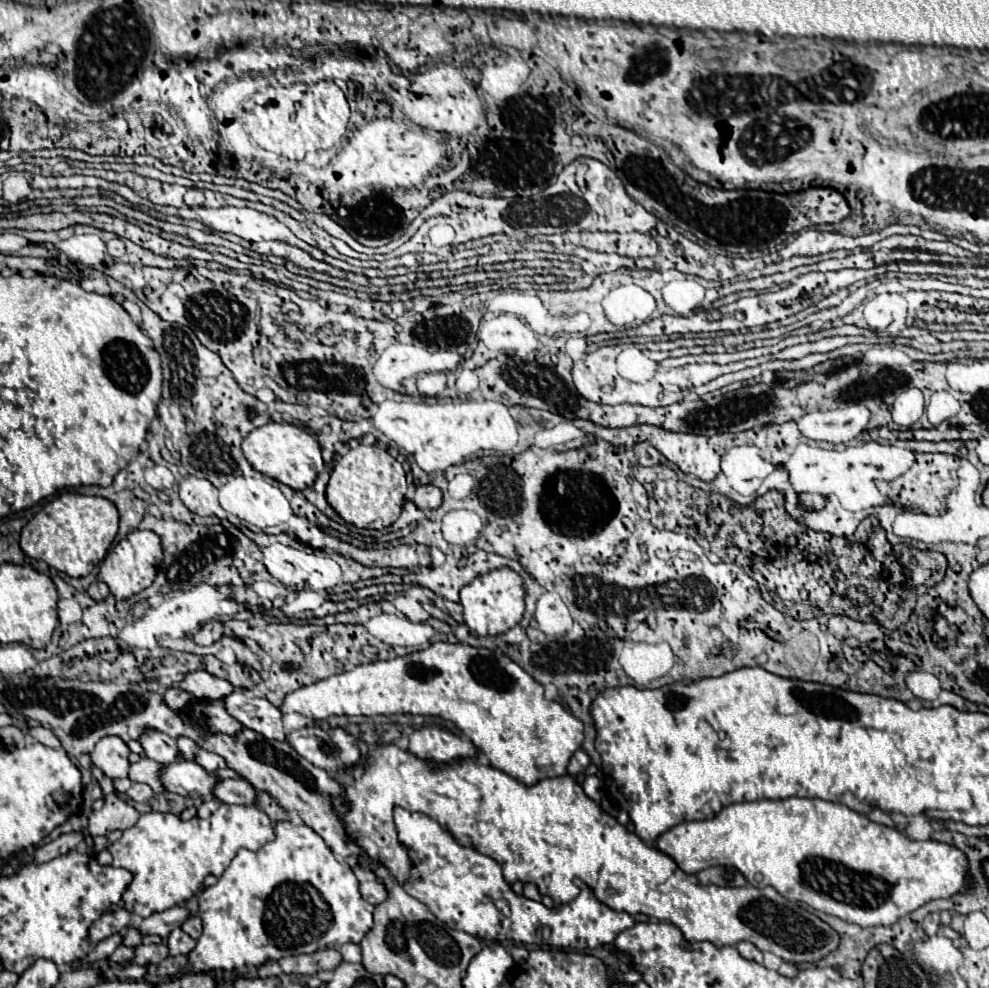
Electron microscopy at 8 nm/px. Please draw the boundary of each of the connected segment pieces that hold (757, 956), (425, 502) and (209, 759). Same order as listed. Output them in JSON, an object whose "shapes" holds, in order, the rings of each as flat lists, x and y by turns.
{"shapes":[[[741,941,737,943,737,949,739,953,749,959,749,961,755,961,755,963,763,963,763,951,759,951,751,941]],[[430,484,419,485,417,493,413,497,413,503,419,509,437,509,441,505,441,499,443,499,443,493,441,493,439,487]],[[199,749,199,751,197,751,195,761,197,761,203,769,207,769,207,771,215,771,215,769,223,769,223,767,227,767,223,757,219,757,217,753,205,751,205,749]]]}

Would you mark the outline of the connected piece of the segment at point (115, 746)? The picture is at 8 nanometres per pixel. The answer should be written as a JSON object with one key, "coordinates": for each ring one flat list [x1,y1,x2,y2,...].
{"coordinates":[[107,735,95,745,95,749,91,753,91,761,107,777,115,779,115,777,127,777,129,755,131,755,131,751,121,737]]}

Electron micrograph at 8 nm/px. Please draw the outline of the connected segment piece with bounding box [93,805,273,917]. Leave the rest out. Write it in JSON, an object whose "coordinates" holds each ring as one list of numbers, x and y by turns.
{"coordinates":[[221,805,215,813,211,813,209,819,193,817,189,821,183,821,173,813,145,813,139,817,137,825,125,829,123,837,115,843,111,843,107,837,93,837,93,849,107,849,113,855,113,867,123,867,133,871,135,877,123,895,125,909,131,915,149,917,155,911,165,911,191,899,203,887,203,879,209,873,219,877,229,867,233,857,239,853,239,849,245,847,257,851,261,845,269,843,271,839,273,839,273,823,255,805]]}

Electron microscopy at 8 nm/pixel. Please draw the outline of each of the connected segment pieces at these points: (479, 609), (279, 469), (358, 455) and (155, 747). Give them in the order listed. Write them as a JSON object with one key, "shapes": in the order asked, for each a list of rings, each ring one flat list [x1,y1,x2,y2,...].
{"shapes":[[[501,567,485,575,479,575,461,589,465,625,477,635,501,635,521,621,525,613,525,597,527,591,523,577,509,567]],[[269,421,267,425,253,429,243,439,243,453,245,453,245,459,253,465,253,469,289,485,295,491,311,487,319,475,319,469,323,469,321,447,317,439,311,433,307,433,303,427,297,427,291,423]],[[359,445,343,455,333,467,327,485,327,501,347,523,353,523,355,527,385,529,399,517,405,503,405,497,399,491,399,483,403,479,405,469,395,457,375,445]],[[149,731,145,733,145,737,139,737,139,743,145,749,145,755,157,763,169,765,179,761,179,749,177,749,177,741,165,733,157,733,157,731]]]}

